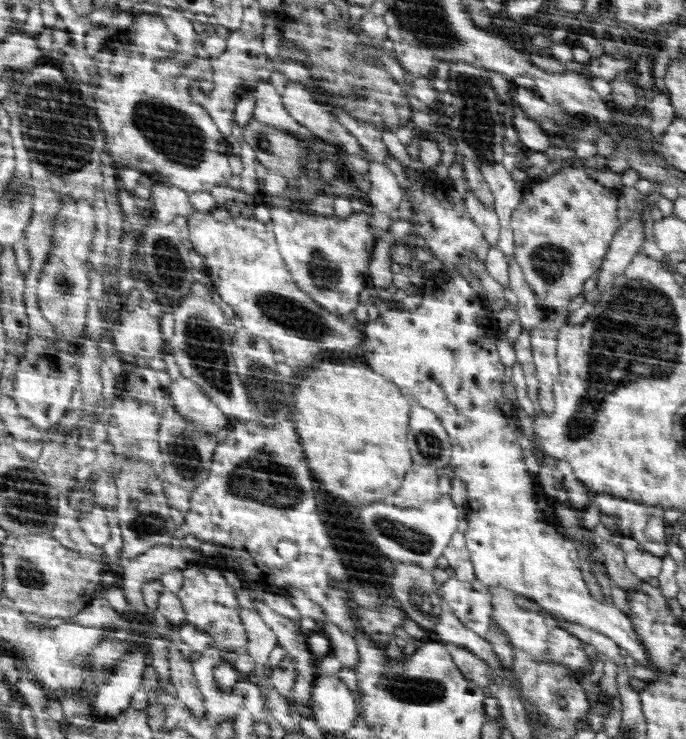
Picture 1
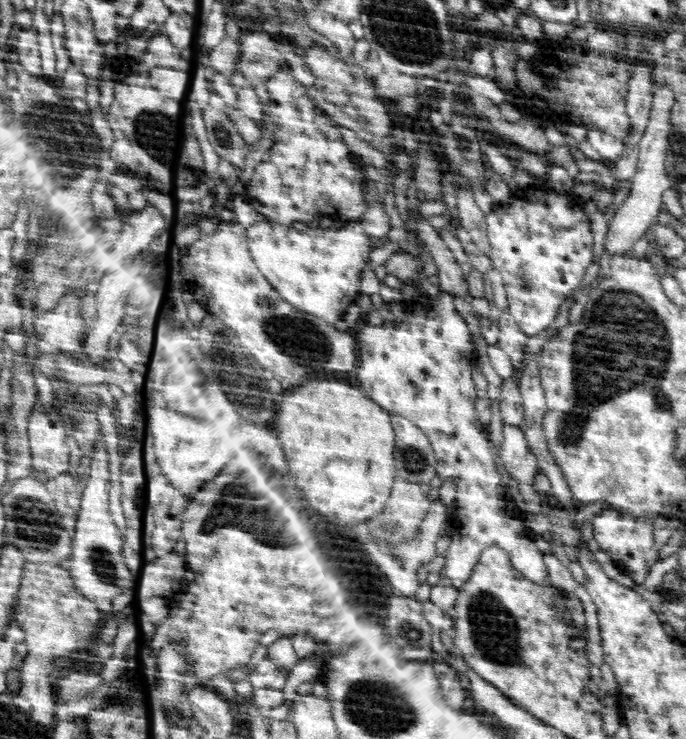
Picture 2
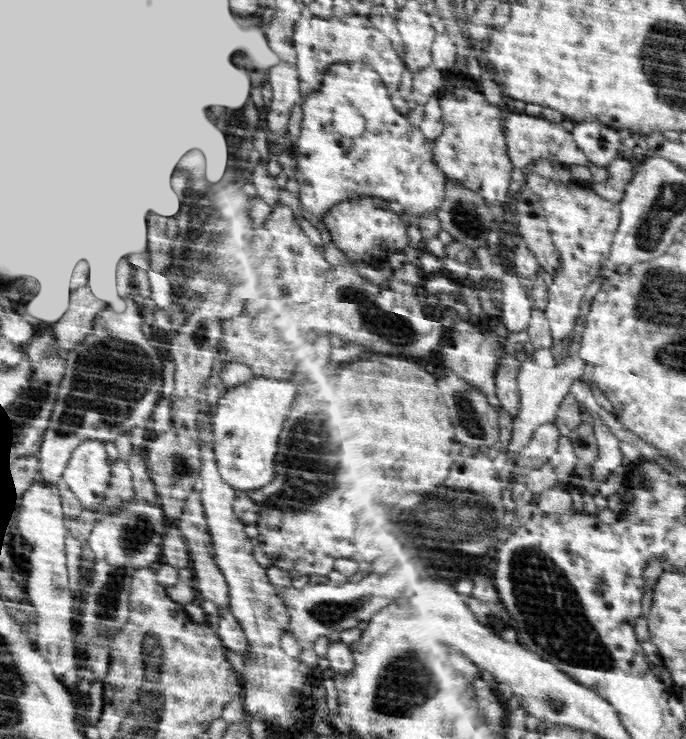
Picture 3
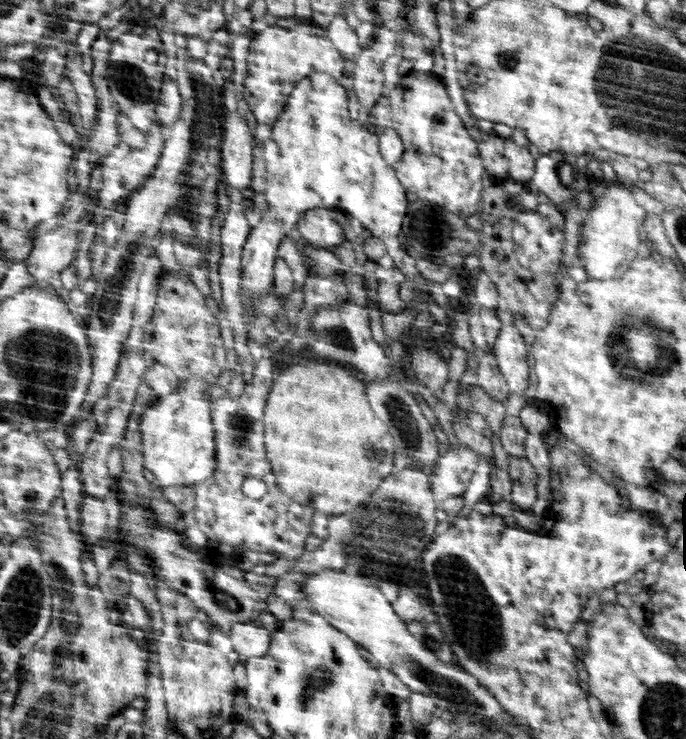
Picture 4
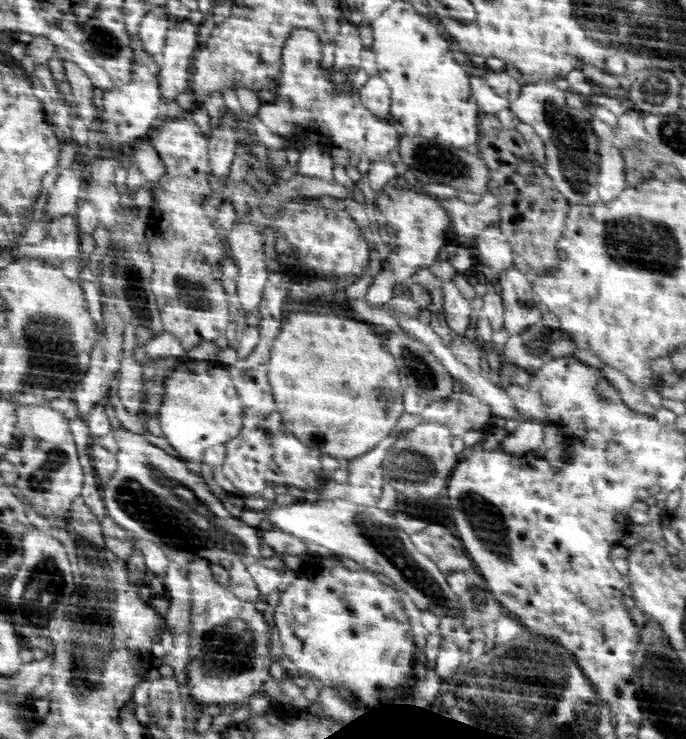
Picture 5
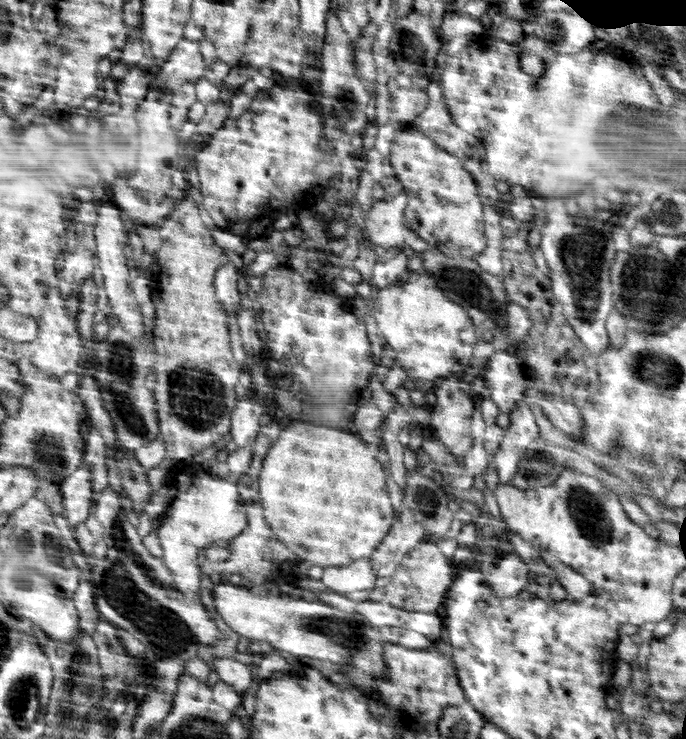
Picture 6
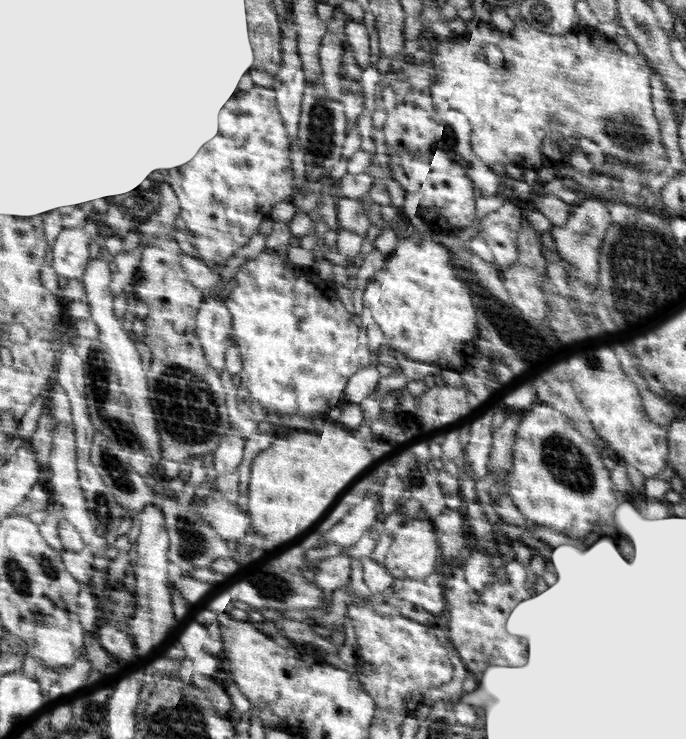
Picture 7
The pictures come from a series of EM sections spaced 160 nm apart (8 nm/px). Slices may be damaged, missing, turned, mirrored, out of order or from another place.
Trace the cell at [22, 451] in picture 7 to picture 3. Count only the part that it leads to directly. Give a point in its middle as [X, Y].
[42, 521]

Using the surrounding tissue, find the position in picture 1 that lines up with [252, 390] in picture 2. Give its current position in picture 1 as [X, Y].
[270, 374]

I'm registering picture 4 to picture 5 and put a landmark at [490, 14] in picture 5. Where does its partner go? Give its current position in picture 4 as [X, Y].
[510, 84]

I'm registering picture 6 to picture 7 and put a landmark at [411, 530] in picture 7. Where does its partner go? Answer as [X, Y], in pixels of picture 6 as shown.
[427, 564]

